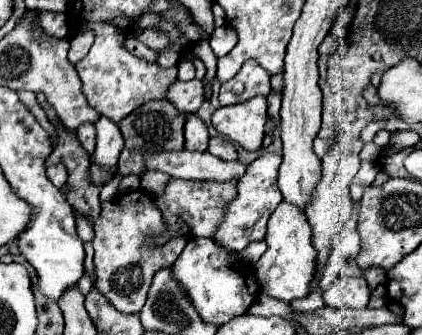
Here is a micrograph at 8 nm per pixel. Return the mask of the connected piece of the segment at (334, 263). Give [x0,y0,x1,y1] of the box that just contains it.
[320,219,362,289]

